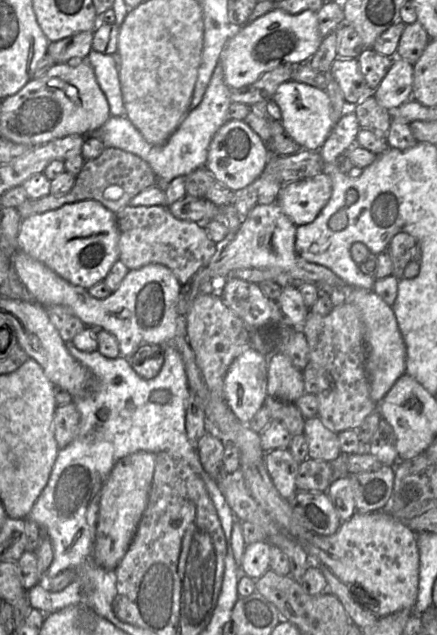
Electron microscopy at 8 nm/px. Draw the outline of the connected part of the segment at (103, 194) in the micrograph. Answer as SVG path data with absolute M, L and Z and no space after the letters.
M114 147L105 148L98 157L85 161L80 173L75 177L74 186L68 193L63 195L49 194L40 199L28 198L16 208L21 219L83 200L98 201L116 214L129 205L131 199L141 191L158 184L158 179L147 162L135 154Z

